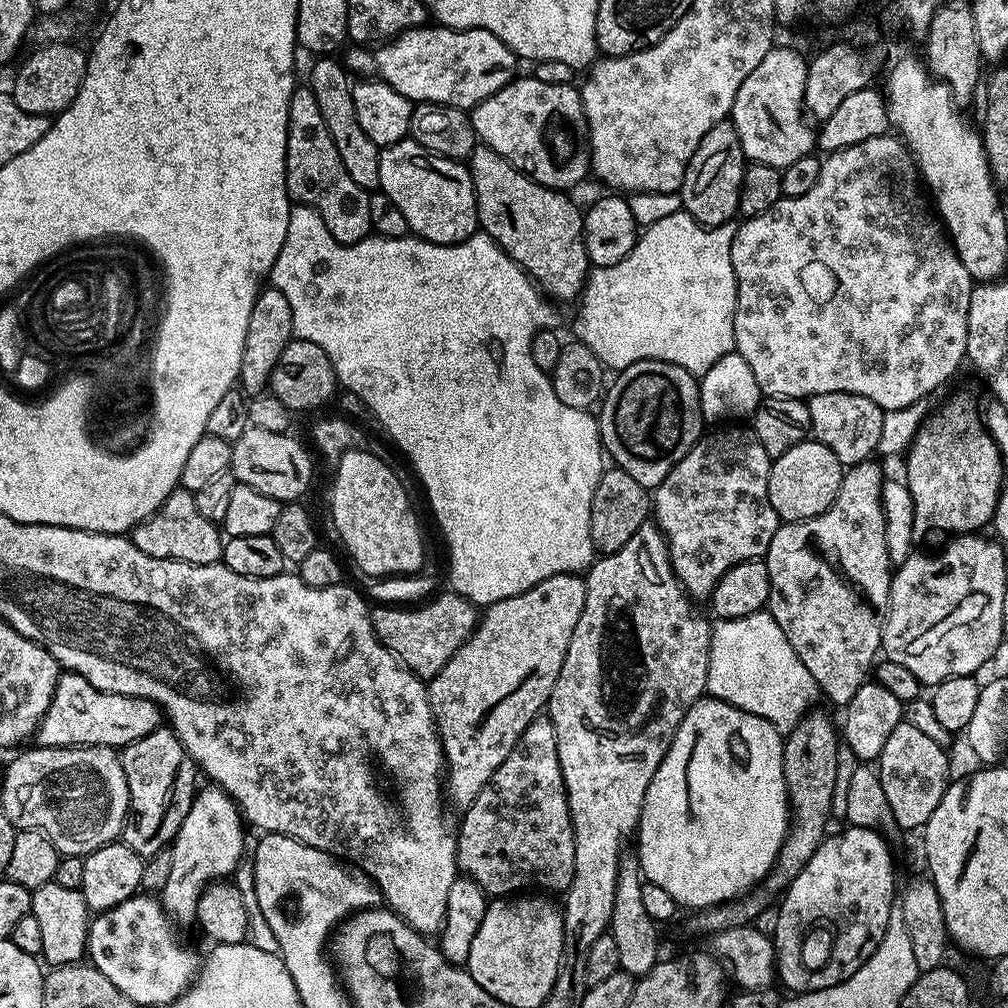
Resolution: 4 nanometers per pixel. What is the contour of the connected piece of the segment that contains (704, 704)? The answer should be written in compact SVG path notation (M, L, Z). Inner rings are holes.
M701 698L690 706L690 710L682 718L678 730L674 734L674 742L666 750L650 786L646 790L644 809L640 815L640 852L638 859L643 879L654 886L662 886L674 898L674 902L681 909L699 910L712 908L715 904L725 904L728 900L735 900L755 889L767 876L768 871L776 865L776 858L780 853L785 834L788 832L790 809L788 806L788 791L785 786L785 776L782 772L782 750L784 749L783 733L779 732L770 721L758 718L746 710L727 704L725 700L715 698Z

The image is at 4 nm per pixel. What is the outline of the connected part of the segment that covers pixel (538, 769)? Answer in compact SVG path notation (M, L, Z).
M547 715L537 716L530 722L530 726L526 726L526 730L520 735L514 746L514 750L510 750L510 754L506 754L506 762L502 762L502 766L498 766L498 770L494 770L490 782L486 782L486 786L478 794L478 798L474 798L474 802L468 808L463 809L462 816L464 816L464 821L458 824L456 837L456 867L463 875L478 882L478 886L482 886L485 896L508 898L513 894L523 893L525 890L543 890L548 894L553 894L552 892L563 894L568 891L576 869L576 835L572 829L572 815L568 809L568 795L562 778L562 766L558 762L558 734L554 734L554 726Z

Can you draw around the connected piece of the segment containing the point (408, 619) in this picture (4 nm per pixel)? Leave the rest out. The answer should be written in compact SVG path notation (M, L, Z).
M445 590L441 596L435 596L419 606L376 606L371 609L376 637L399 656L401 664L421 678L436 676L438 670L442 670L442 666L446 666L446 662L450 662L454 653L468 641L478 623L477 605L457 592Z

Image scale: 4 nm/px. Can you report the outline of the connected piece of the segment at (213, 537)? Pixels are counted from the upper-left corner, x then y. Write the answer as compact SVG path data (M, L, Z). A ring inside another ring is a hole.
M179 486L168 495L166 502L162 502L157 512L132 529L130 538L134 546L138 546L142 554L150 554L150 558L191 564L219 564L224 558L225 537L221 529L214 522L202 518L195 495Z

